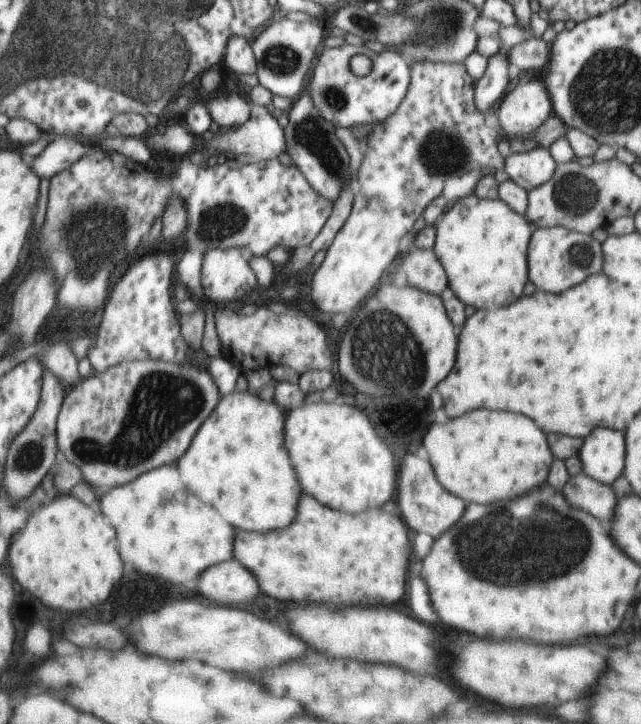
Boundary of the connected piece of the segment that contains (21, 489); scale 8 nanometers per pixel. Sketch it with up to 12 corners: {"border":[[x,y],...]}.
{"border":[[45,367],[40,407],[13,441],[2,486],[25,500],[61,457],[66,397]]}

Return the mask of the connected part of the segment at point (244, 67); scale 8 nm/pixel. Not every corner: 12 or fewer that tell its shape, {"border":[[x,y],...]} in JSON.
{"border":[[229,40],[224,63],[236,74],[258,74],[252,43]]}

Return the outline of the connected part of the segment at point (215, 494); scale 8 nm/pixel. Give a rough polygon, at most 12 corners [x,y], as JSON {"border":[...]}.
{"border":[[231,392],[181,460],[235,528],[273,532],[303,494],[287,413]]}

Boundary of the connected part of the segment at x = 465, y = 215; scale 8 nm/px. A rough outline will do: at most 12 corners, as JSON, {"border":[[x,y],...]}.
{"border":[[498,198],[448,206],[433,254],[461,304],[521,296],[533,230]]}

